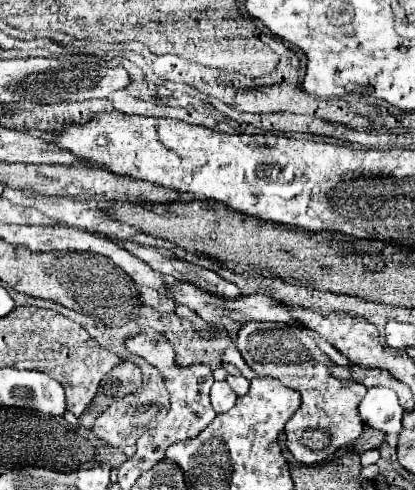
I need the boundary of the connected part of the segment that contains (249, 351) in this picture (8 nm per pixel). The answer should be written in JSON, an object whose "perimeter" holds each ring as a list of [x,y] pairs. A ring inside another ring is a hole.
{"perimeter":[[[246,321],[240,325],[236,335],[236,347],[244,361],[258,377],[280,379],[286,387],[296,389],[302,395],[302,405],[286,423],[286,447],[296,461],[304,465],[314,465],[324,461],[336,449],[352,443],[364,429],[362,419],[356,413],[358,401],[364,397],[366,387],[352,379],[338,379],[326,371],[328,357],[318,349],[314,337],[290,323],[276,321]],[[306,429],[326,429],[330,431],[330,445],[324,449],[310,449],[302,445],[302,433]]]}

